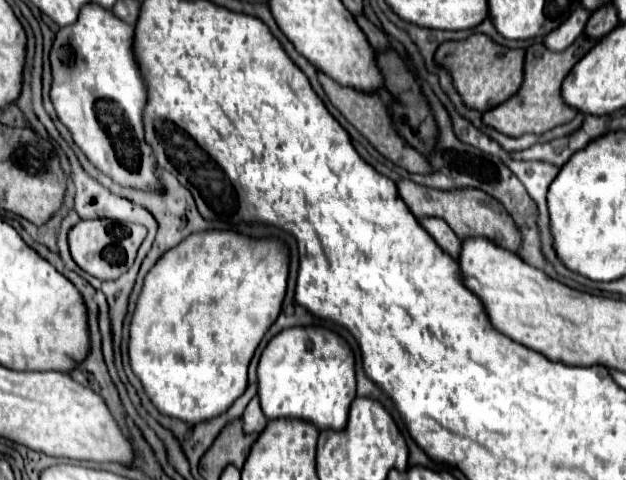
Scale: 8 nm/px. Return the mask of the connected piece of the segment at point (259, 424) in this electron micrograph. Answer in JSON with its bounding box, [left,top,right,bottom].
[243,397,267,435]

